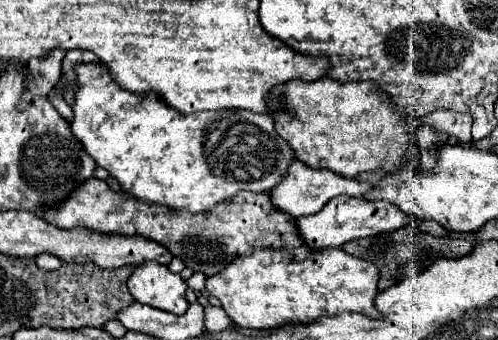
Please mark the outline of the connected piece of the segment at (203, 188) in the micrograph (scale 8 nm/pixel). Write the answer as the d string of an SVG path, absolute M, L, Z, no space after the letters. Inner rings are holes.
M79 63L79 65L75 65L75 73L77 73L77 81L79 81L79 91L75 95L75 105L73 105L75 119L71 121L71 129L73 129L75 137L85 145L87 153L95 159L95 163L99 167L107 169L123 185L123 191L131 193L133 197L137 197L141 201L171 205L173 209L187 209L191 213L211 211L217 203L229 201L241 189L247 189L247 191L269 191L269 189L273 189L275 185L279 185L283 181L283 177L287 175L289 165L295 161L293 147L275 131L275 119L271 115L257 115L253 111L233 111L233 109L229 109L229 111L203 111L203 113L195 113L195 115L183 115L183 113L163 105L163 101L155 101L155 97L139 97L137 93L123 89L113 79L113 75L109 73L105 63Z

